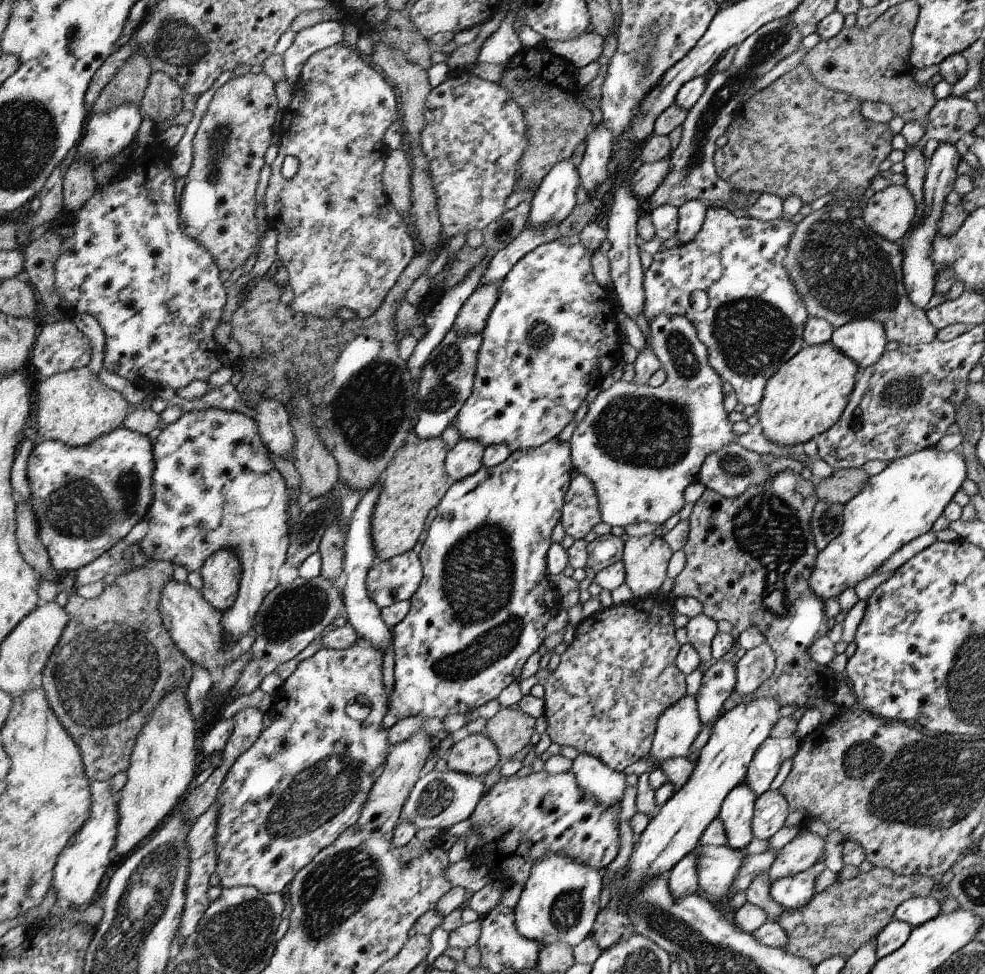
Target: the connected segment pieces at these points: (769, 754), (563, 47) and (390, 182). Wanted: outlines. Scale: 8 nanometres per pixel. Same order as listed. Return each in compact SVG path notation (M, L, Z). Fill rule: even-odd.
M769 737L757 748L745 776L745 783L757 798L773 787L774 777L778 774L782 762L787 758L792 759L798 752L799 745L800 740L796 737Z
M590 31L572 40L548 40L546 46L574 67L580 68L598 60L603 52L604 42L603 36Z
M401 149L389 150L386 153L385 189L393 200L394 208L403 215L409 216L412 199L412 168L410 156Z

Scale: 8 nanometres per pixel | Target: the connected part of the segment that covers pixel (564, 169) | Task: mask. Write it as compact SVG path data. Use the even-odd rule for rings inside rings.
M570 159L558 163L530 198L531 211L525 226L546 231L561 223L576 206L575 194L580 182L581 176Z

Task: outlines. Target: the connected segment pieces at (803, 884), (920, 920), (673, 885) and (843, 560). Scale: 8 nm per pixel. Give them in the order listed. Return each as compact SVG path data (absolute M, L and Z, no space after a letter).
M807 871L788 875L770 884L770 896L784 909L803 907L814 892L815 877Z
M931 895L908 899L897 908L893 920L904 921L913 927L919 927L925 922L936 918L941 913L940 902Z
M692 852L669 872L670 894L675 901L700 892L697 876L697 853Z
M932 447L891 461L882 472L870 476L862 490L845 504L844 530L817 556L809 576L813 593L824 602L838 599L844 590L875 574L896 550L932 528L965 479L962 454L939 452Z

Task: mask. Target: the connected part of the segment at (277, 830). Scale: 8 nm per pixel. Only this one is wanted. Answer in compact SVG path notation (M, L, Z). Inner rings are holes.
M364 637L356 639L356 642L345 649L319 649L313 656L298 663L296 670L283 682L280 689L273 695L270 714L272 724L260 733L256 742L243 752L229 766L228 772L223 776L224 780L218 789L215 802L219 805L217 812L217 825L215 834L215 851L217 856L216 874L221 878L221 887L253 886L266 893L280 893L286 884L296 878L298 871L301 871L312 859L351 827L361 815L361 808L368 802L369 792L375 783L372 780L372 772L387 758L388 742L386 742L386 731L382 730L382 718L388 712L386 702L386 688L382 680L382 652L380 647L373 645ZM352 704L358 704L360 710L366 710L364 718L354 718L348 714L348 708Z

